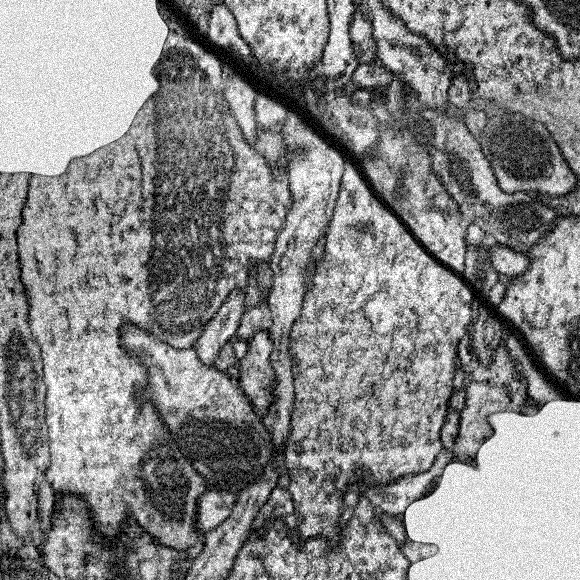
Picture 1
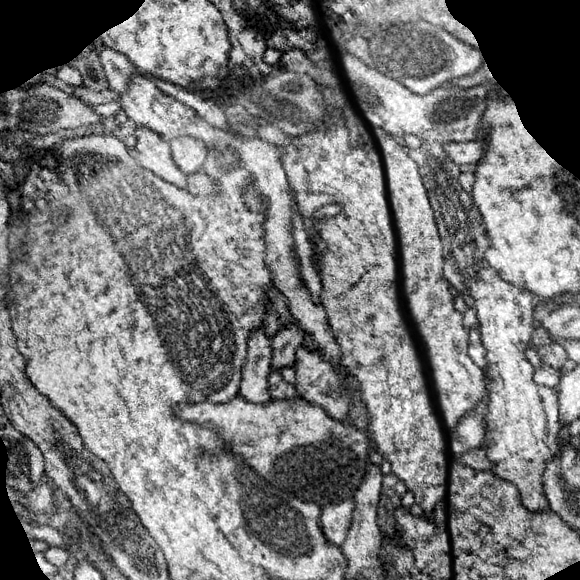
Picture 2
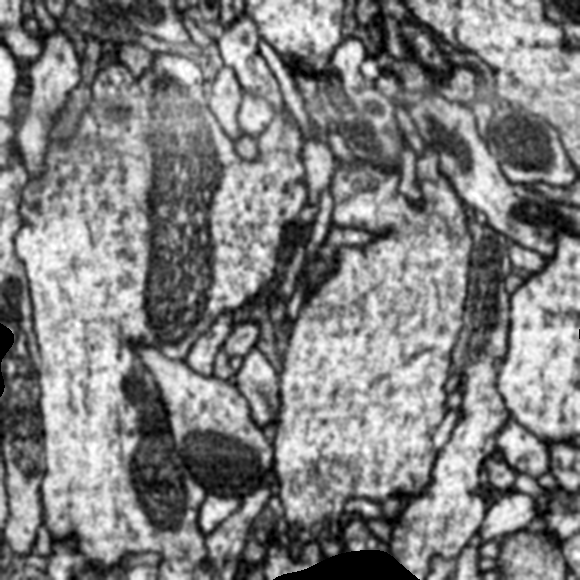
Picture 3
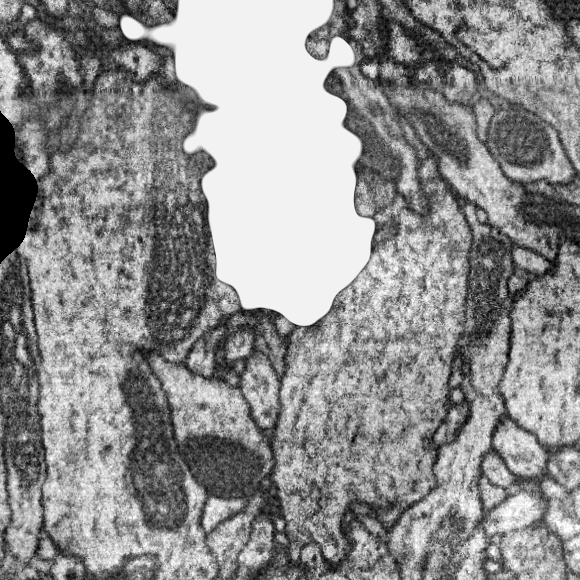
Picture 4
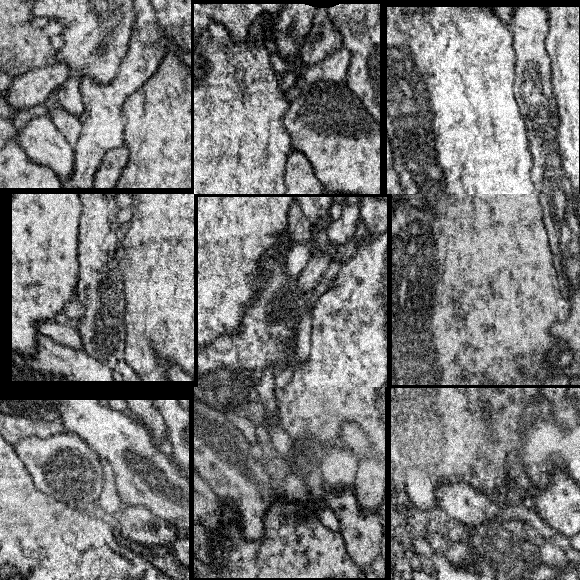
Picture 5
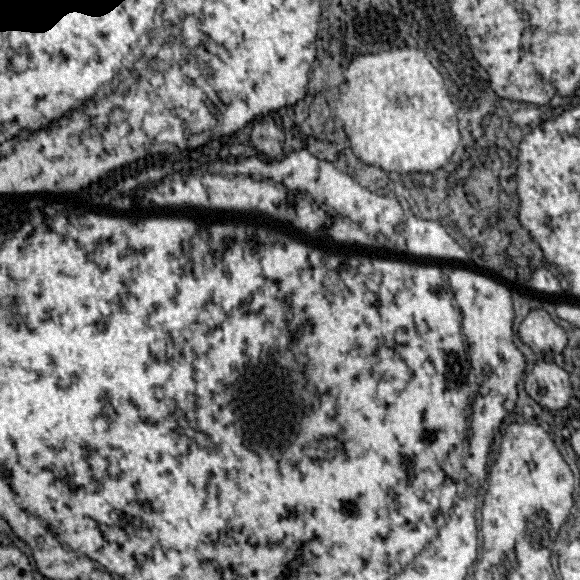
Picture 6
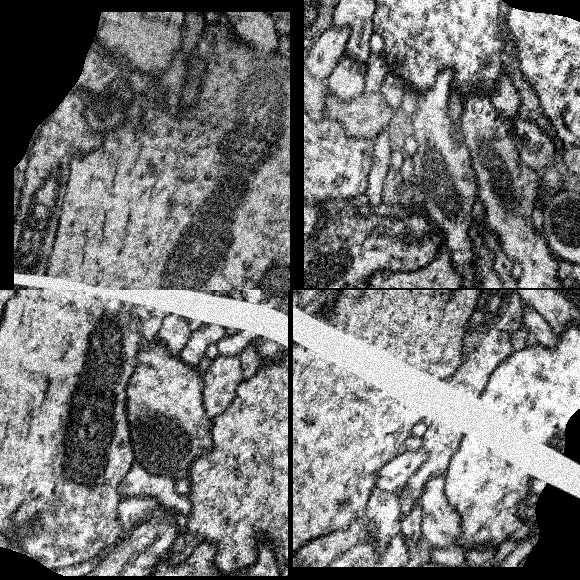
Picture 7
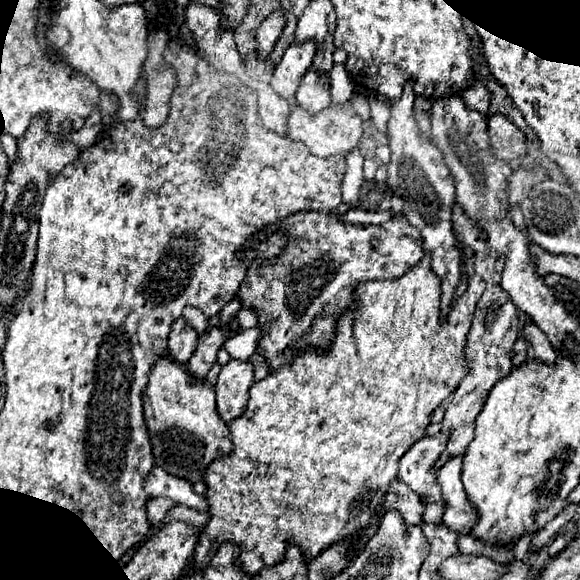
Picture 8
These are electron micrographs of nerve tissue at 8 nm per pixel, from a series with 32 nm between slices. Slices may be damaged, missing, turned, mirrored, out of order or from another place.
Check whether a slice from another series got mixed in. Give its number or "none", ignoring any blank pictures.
6

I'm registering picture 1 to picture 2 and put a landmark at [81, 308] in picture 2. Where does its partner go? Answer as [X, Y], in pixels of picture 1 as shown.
[96, 199]

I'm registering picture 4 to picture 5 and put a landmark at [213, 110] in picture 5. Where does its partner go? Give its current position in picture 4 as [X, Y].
[343, 479]

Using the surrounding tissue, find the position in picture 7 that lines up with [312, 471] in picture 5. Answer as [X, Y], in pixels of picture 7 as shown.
[369, 96]

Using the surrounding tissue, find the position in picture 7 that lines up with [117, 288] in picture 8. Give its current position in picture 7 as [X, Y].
[135, 277]

